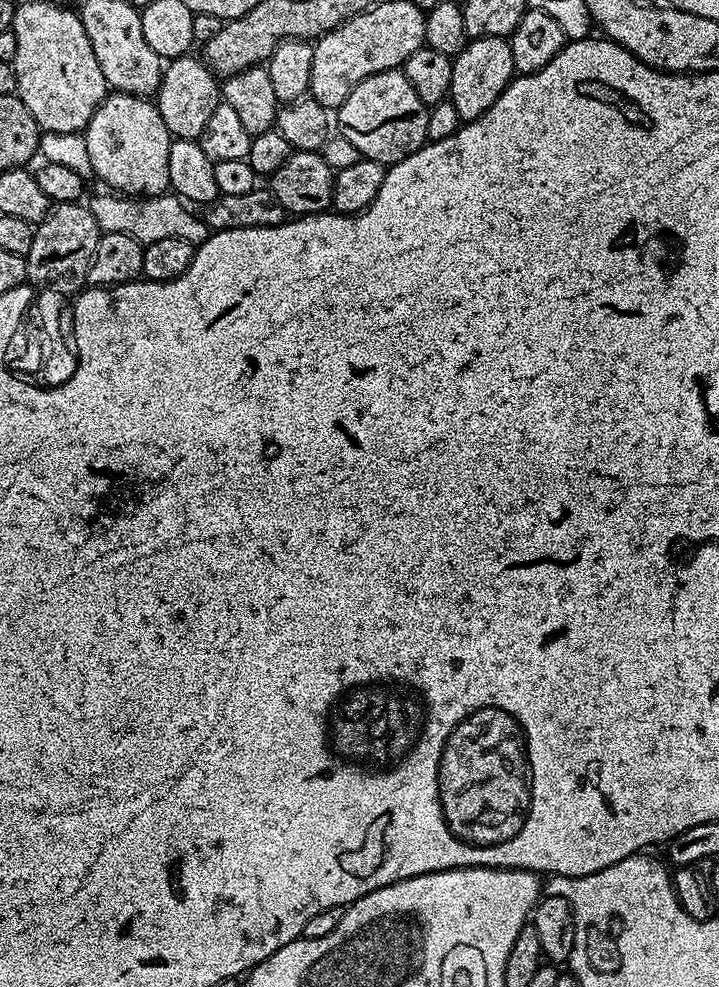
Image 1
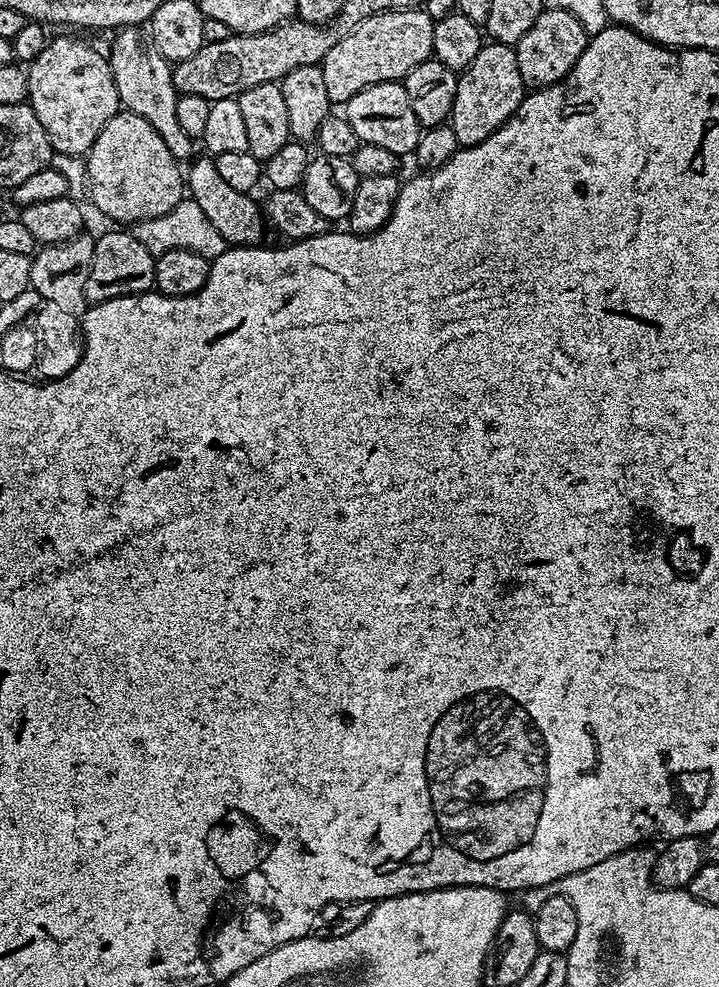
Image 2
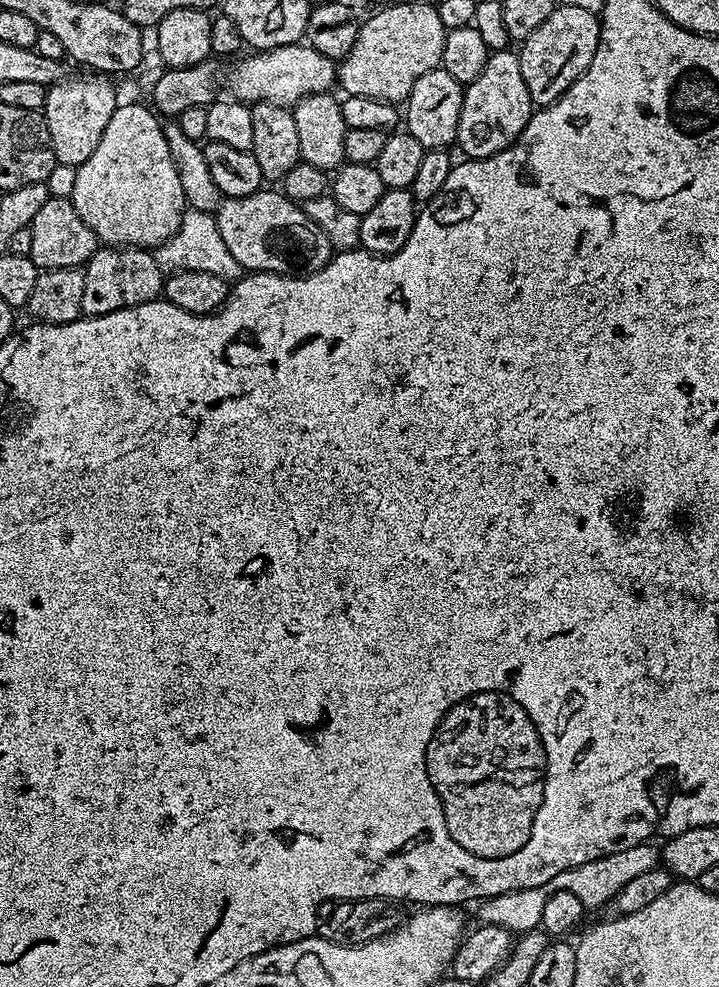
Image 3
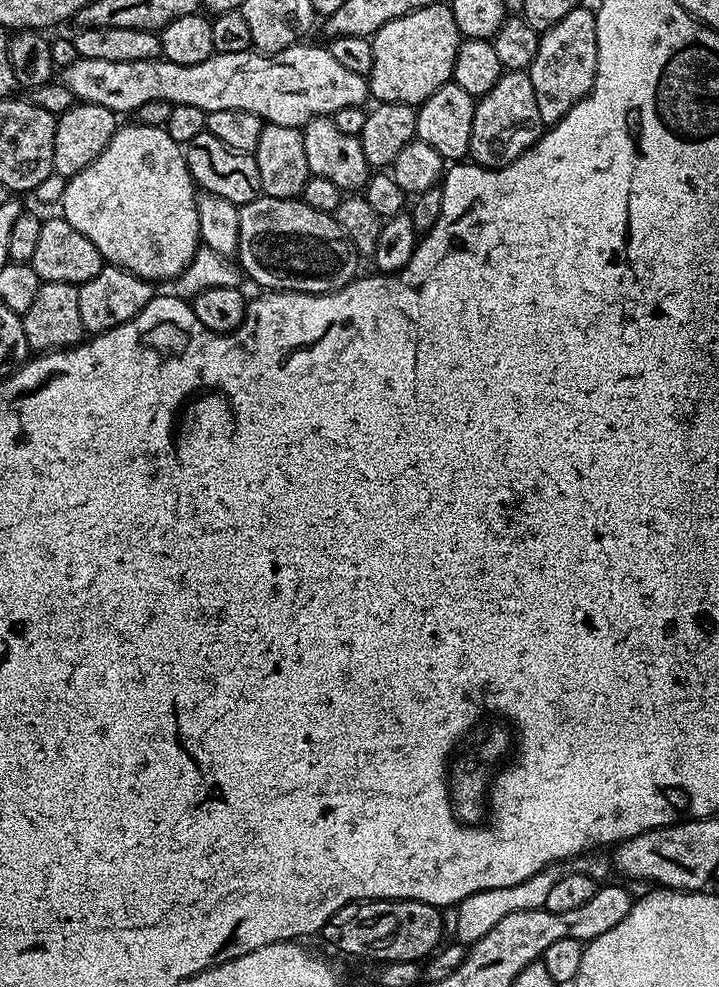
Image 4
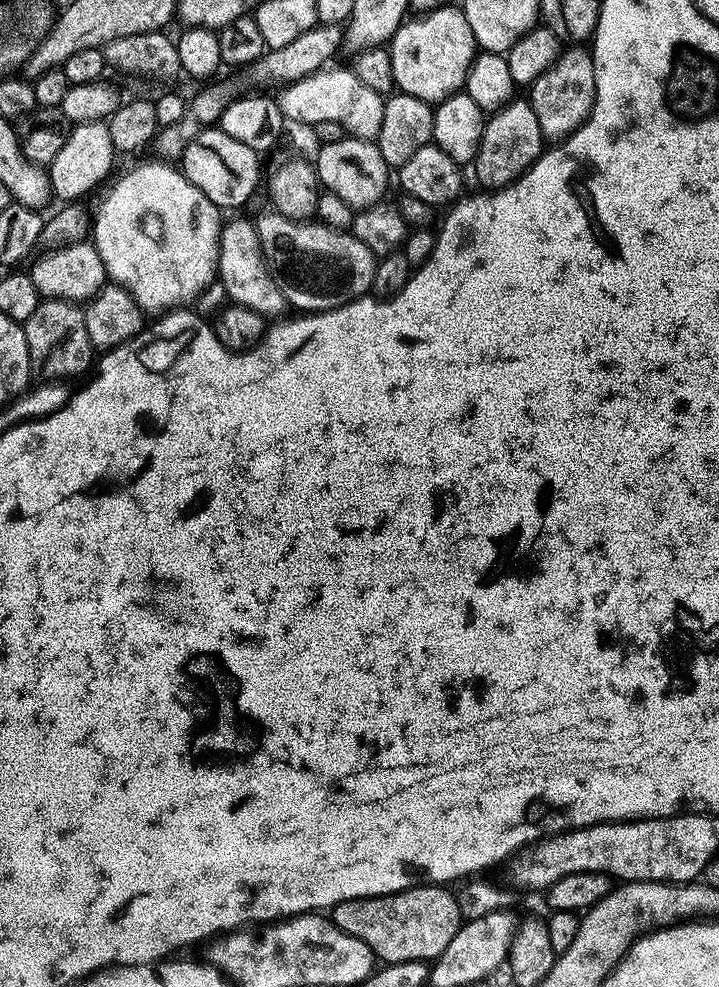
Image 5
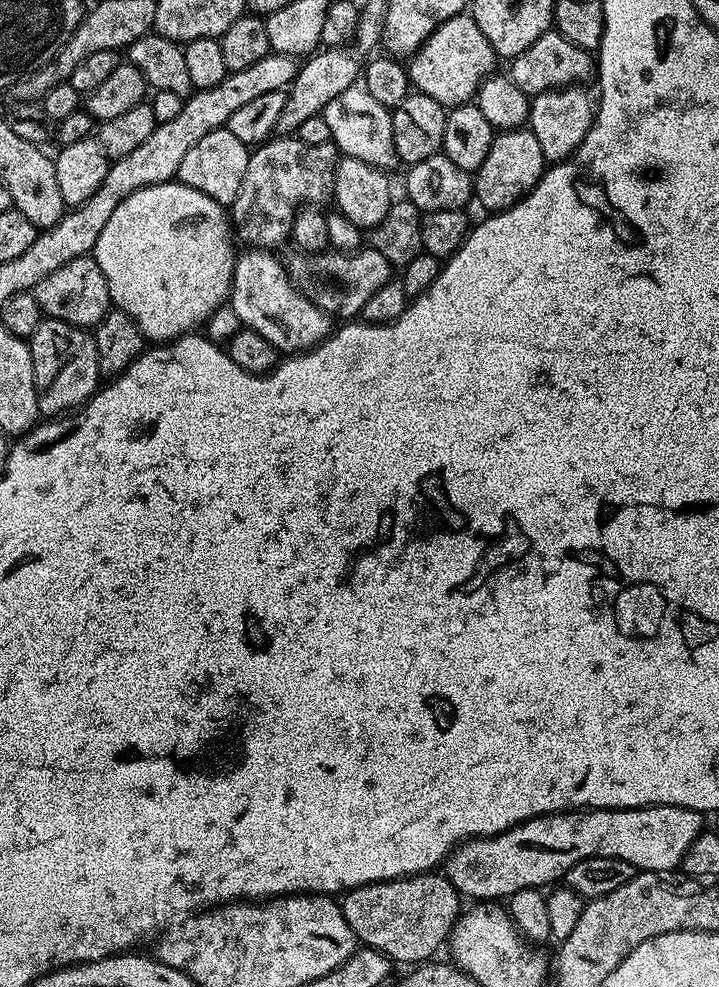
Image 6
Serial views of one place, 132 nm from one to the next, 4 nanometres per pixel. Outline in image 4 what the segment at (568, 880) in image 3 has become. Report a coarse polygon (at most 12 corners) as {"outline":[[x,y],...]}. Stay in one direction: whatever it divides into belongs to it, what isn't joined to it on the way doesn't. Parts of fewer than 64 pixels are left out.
{"outline":[[585,854],[456,906],[455,939],[471,946],[518,910],[544,907],[567,874],[605,881],[610,860]]}

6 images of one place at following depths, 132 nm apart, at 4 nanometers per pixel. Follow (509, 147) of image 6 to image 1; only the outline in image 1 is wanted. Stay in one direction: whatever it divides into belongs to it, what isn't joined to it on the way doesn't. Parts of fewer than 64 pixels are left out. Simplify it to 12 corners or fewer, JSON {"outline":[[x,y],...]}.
{"outline":[[505,37],[469,39],[448,91],[461,121],[498,102],[516,75]]}

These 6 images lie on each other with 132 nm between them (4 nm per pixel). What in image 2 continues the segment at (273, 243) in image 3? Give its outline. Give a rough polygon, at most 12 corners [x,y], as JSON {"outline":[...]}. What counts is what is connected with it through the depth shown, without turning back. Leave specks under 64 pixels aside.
{"outline":[[213,157],[187,165],[186,192],[228,246],[263,241],[266,217],[218,175]]}

